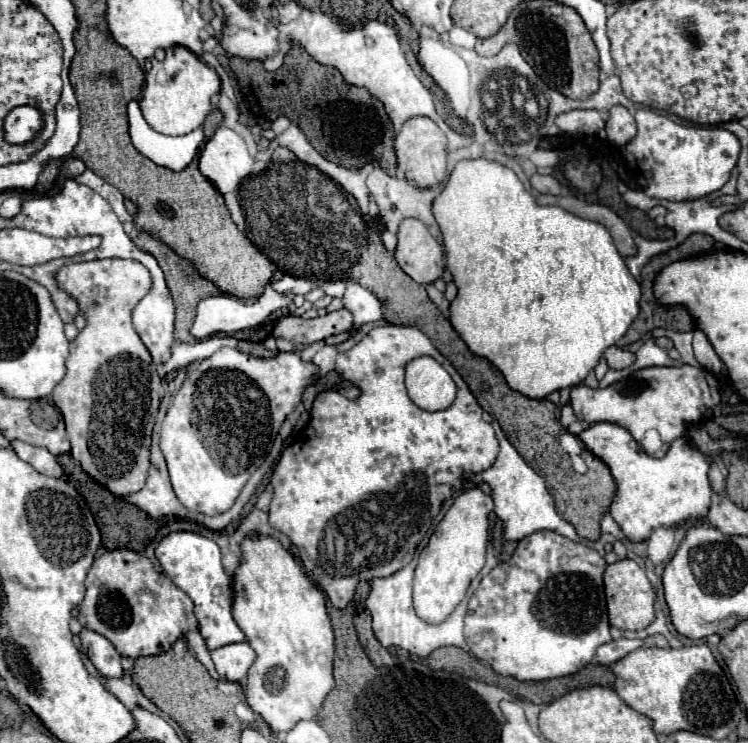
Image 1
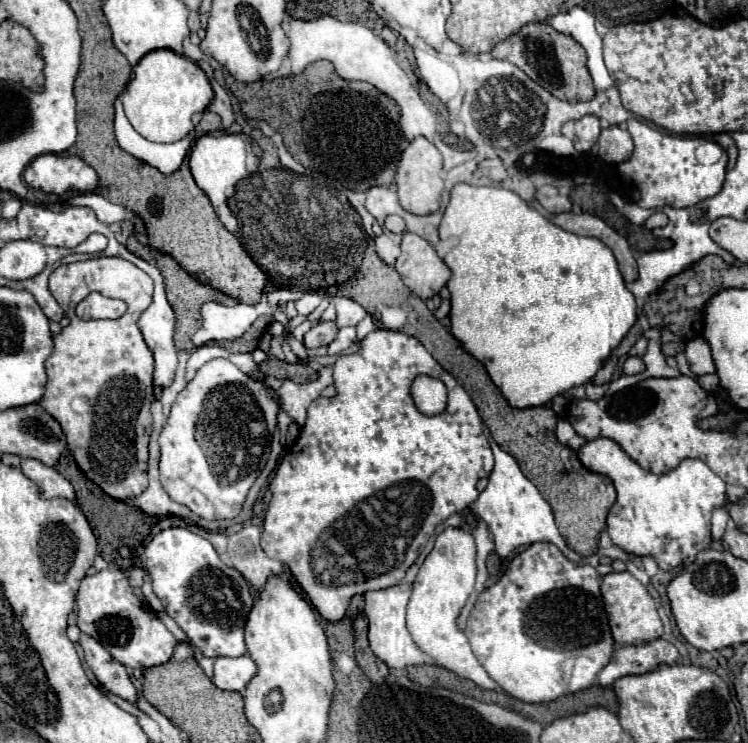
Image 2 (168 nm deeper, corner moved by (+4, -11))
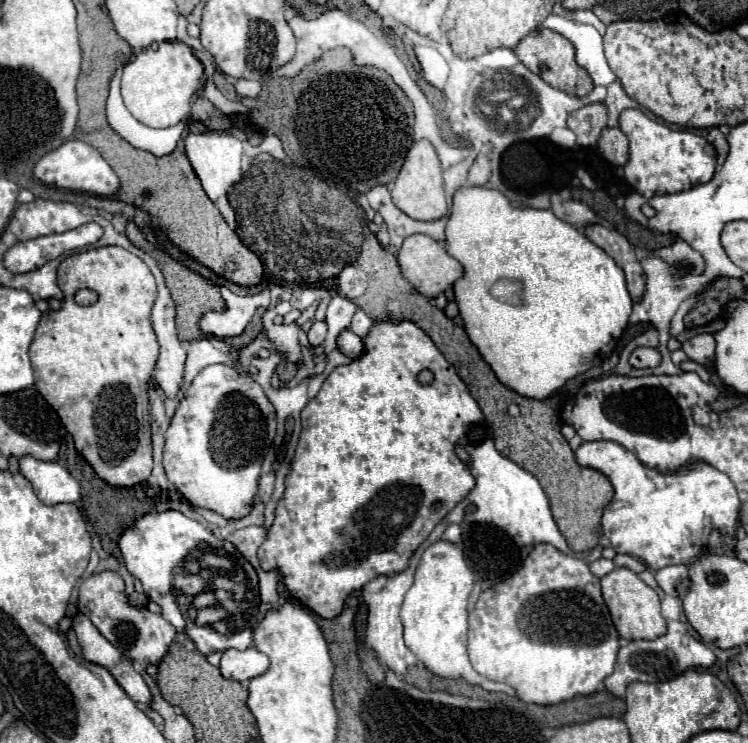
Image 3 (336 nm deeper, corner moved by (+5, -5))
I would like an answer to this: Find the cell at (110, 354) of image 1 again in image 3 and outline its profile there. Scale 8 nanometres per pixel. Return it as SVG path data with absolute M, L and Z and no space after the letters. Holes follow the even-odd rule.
M100 247L100 249L90 249L88 253L76 253L76 255L70 255L66 257L60 267L58 267L58 287L62 289L64 293L64 299L62 299L62 309L60 311L52 311L52 313L46 313L42 315L40 319L40 325L36 329L36 335L34 335L34 341L30 345L30 361L32 361L32 367L34 367L34 377L36 377L36 389L38 393L48 401L48 405L52 405L52 409L56 409L60 421L64 423L64 427L68 429L68 433L74 437L74 445L76 445L76 451L90 463L90 467L96 471L96 475L100 479L104 479L108 485L114 485L114 487L134 487L134 485L140 485L144 483L148 477L150 477L150 471L152 471L152 445L150 445L150 411L148 411L148 383L150 383L150 377L152 377L152 369L156 365L156 359L158 359L158 341L156 341L156 335L152 331L152 325L150 325L150 309L156 301L156 281L148 269L148 265L138 259L136 255L132 255L130 251L126 249L120 249L120 247ZM80 289L94 289L98 293L98 301L94 305L88 305L88 307L80 307L76 305L74 301L74 295L76 291Z

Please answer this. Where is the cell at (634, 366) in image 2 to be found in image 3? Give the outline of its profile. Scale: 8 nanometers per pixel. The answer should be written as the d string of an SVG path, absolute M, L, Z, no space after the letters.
M638 347L630 355L632 367L656 367L660 363L660 353L650 347Z

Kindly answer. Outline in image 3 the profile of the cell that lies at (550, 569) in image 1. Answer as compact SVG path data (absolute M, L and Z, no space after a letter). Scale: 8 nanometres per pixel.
M548 543L536 545L524 559L520 571L482 591L468 617L468 655L474 669L488 679L510 685L518 699L526 703L554 705L576 695L590 695L598 691L604 677L614 671L618 649L620 637L602 599L598 577L590 573L582 559L560 553Z

